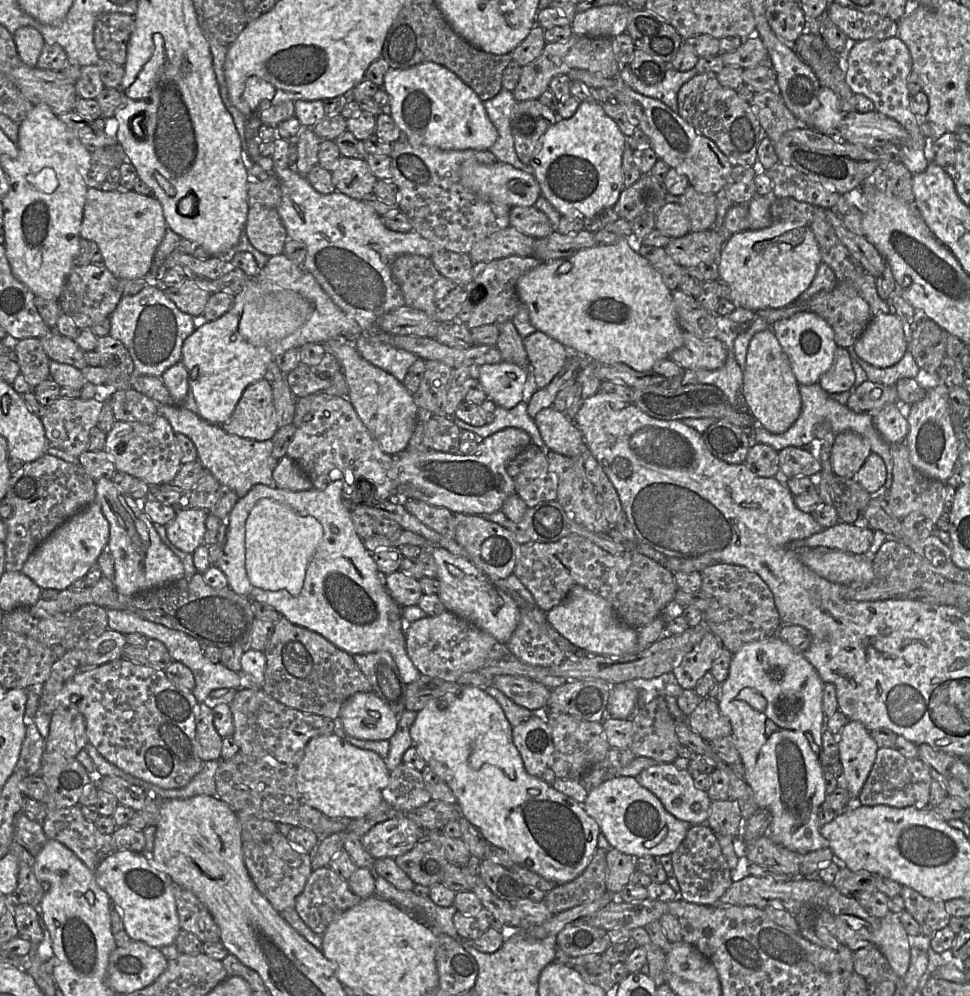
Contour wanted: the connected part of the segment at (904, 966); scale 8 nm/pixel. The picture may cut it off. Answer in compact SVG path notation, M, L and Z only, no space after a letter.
M890 912L879 920L879 926L871 930L873 945L880 949L896 975L902 978L910 965L911 938L901 924L899 915Z

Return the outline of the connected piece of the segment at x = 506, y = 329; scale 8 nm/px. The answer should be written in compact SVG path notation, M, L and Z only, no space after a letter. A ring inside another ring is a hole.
M512 320L497 325L499 325L500 334L496 348L500 351L502 359L529 370L529 361L523 345L523 338L518 333Z

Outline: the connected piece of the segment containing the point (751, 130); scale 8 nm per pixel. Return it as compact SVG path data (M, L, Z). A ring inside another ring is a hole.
M697 74L686 82L677 96L677 113L688 122L696 132L711 139L733 166L751 166L757 162L757 150L766 137L756 112L750 102L742 99L735 90L719 83L715 74Z

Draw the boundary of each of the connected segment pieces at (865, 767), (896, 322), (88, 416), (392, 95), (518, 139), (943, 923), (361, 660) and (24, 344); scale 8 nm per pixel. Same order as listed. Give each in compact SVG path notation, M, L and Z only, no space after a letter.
M849 721L837 737L843 766L839 786L848 790L852 806L869 776L879 747L866 726L858 721Z
M894 314L874 315L853 349L860 359L875 367L890 367L908 351L906 329L907 326Z
M94 398L60 399L41 418L49 444L74 457L89 451L90 431L97 426L105 402Z
M423 62L406 69L390 68L382 87L389 95L389 115L413 146L442 150L489 150L498 139L478 95L446 67Z
M538 100L517 102L511 120L514 148L519 160L528 165L539 139L558 121L555 112Z
M907 886L901 889L905 910L919 923L925 936L931 938L949 925L951 915L946 910L945 902L925 898Z
M386 651L354 655L353 659L371 684L372 690L400 717L406 711L406 686L397 665Z
M26 338L17 340L14 347L14 359L20 366L20 374L33 389L41 382L50 379L49 358L40 339Z

